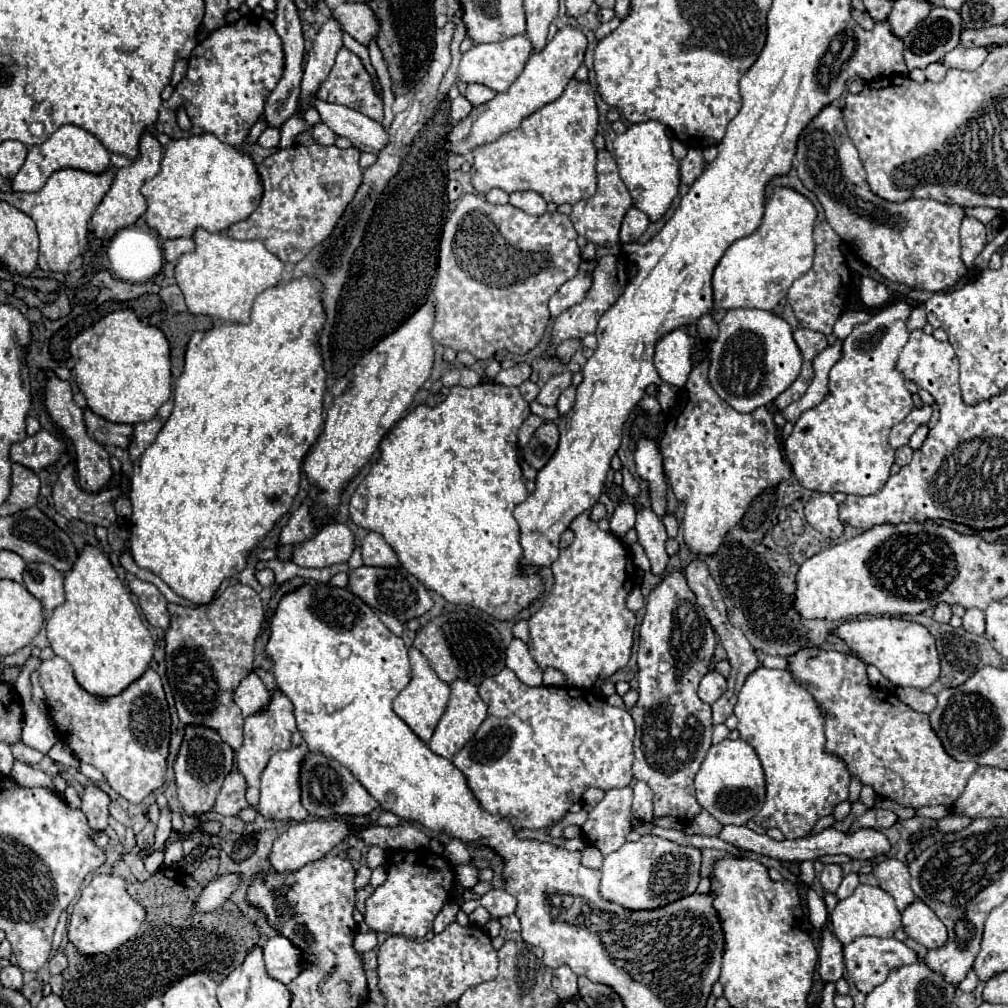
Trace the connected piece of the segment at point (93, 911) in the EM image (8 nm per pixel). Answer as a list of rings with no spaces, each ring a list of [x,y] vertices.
[[[96,874],[92,882],[84,886],[82,896],[70,914],[68,940],[72,940],[76,948],[86,956],[106,954],[134,938],[144,920],[144,914],[146,914],[144,908],[134,898],[128,896],[126,886],[120,878],[112,874]]]

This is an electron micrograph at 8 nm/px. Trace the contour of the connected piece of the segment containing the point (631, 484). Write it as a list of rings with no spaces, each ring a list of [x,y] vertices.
[[[622,467],[620,470],[623,476],[622,489],[631,498],[636,500],[640,494],[640,486],[637,479],[630,473],[630,471]]]

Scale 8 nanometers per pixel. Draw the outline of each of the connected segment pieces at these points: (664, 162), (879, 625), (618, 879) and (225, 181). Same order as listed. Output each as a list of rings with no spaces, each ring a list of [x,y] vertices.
[[[656,120],[632,124],[614,140],[614,158],[634,206],[656,222],[670,208],[680,186],[680,164],[672,154],[672,138],[668,136],[666,126]]]
[[[870,616],[862,620],[856,618],[850,622],[842,622],[832,630],[832,634],[844,640],[854,656],[864,660],[866,664],[876,666],[894,686],[912,686],[918,690],[926,690],[940,676],[936,638],[928,632],[926,626],[918,622],[908,622],[898,616]]]
[[[646,834],[638,842],[626,842],[620,850],[608,854],[600,870],[600,896],[604,900],[616,902],[626,910],[656,910],[696,892],[700,882],[700,850]]]
[[[204,134],[204,136],[172,140],[164,148],[160,174],[144,182],[142,196],[146,198],[146,204],[148,204],[144,220],[152,230],[158,232],[162,240],[180,238],[180,236],[190,238],[196,228],[204,228],[208,232],[224,232],[232,224],[248,218],[252,210],[256,210],[256,206],[260,204],[262,184],[258,180],[256,166],[244,152],[240,152],[238,148],[232,148],[230,144],[220,142],[214,134]]]

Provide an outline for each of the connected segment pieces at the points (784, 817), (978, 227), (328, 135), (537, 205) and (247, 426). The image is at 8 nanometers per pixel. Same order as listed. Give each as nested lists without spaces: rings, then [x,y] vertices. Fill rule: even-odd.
[[[756,668],[744,682],[738,702],[734,706],[734,714],[738,718],[738,732],[744,742],[748,742],[764,768],[766,774],[766,802],[762,810],[756,814],[754,822],[762,828],[778,828],[788,840],[802,838],[810,834],[814,824],[824,818],[832,816],[834,808],[840,802],[848,800],[848,784],[850,774],[842,760],[838,760],[832,754],[824,752],[824,718],[822,712],[812,698],[812,694],[804,688],[794,684],[792,674],[788,670],[768,670],[768,668]]]
[[[964,218],[960,236],[962,236],[962,260],[964,260],[966,268],[972,272],[972,270],[976,270],[976,266],[974,266],[976,256],[986,246],[986,228],[976,218]]]
[[[318,124],[318,138],[314,140],[322,146],[332,146],[336,142],[336,134],[326,124]]]
[[[514,192],[510,194],[510,204],[524,210],[526,214],[532,214],[532,216],[540,216],[546,212],[546,202],[540,194],[536,192]]]
[[[294,278],[272,286],[256,296],[252,306],[252,320],[248,324],[220,324],[206,332],[194,332],[186,346],[186,364],[182,376],[174,382],[174,406],[168,422],[156,436],[156,440],[144,450],[144,454],[132,466],[130,478],[130,500],[132,500],[132,528],[130,528],[130,550],[132,558],[140,568],[148,568],[158,574],[178,596],[194,604],[208,604],[220,586],[220,582],[236,572],[244,570],[250,550],[272,530],[274,522],[284,516],[300,488],[300,468],[308,450],[316,444],[316,438],[324,428],[322,400],[326,390],[326,370],[320,354],[320,332],[324,328],[326,314],[320,302],[320,282],[316,278]]]

